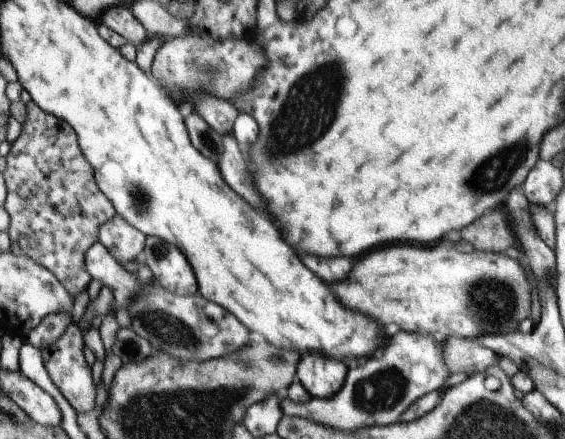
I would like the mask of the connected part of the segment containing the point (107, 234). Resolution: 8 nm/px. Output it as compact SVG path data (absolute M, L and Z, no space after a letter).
M115 215L100 226L98 241L113 255L113 258L125 264L141 258L146 245L146 237L140 230L133 228L126 220Z

